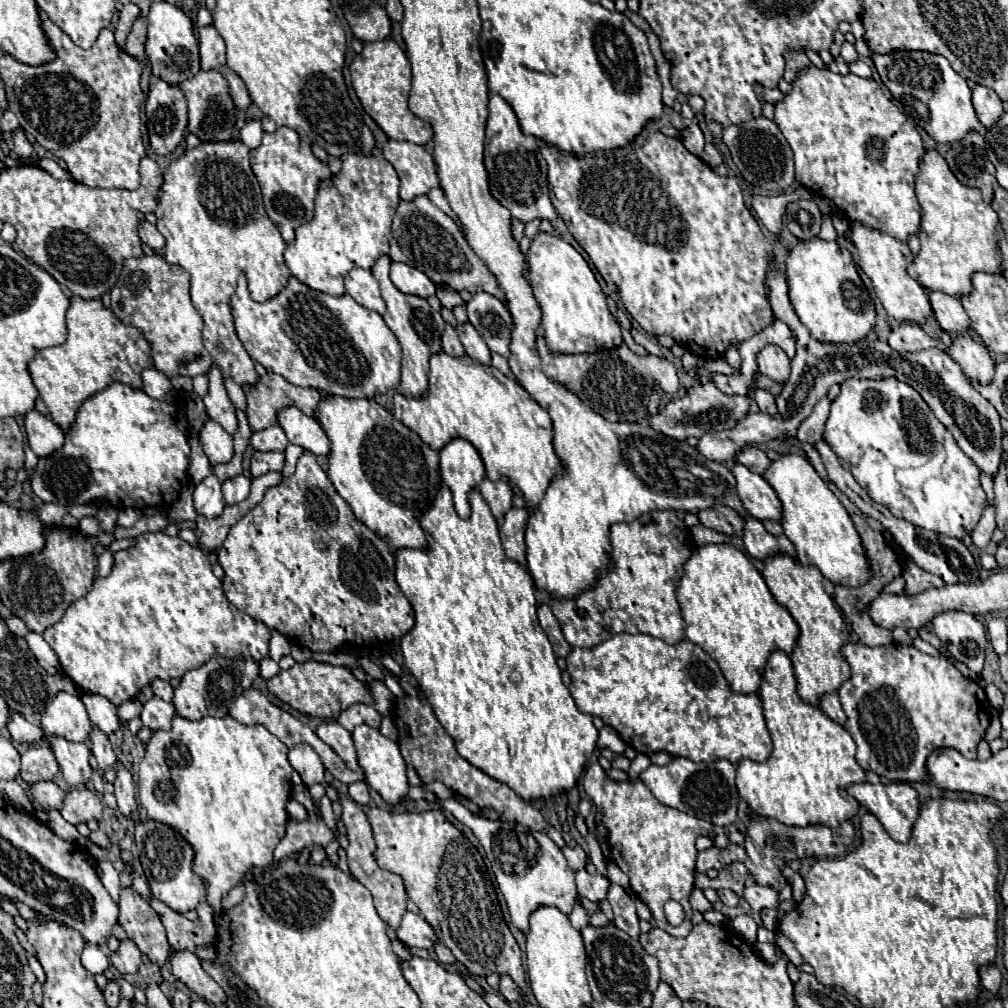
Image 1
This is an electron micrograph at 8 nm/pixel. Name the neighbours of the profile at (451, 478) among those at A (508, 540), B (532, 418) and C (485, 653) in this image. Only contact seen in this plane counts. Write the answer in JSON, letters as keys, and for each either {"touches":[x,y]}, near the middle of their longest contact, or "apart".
{"A":"apart","B":{"touches":[471,445]},"C":{"touches":[454,505]}}

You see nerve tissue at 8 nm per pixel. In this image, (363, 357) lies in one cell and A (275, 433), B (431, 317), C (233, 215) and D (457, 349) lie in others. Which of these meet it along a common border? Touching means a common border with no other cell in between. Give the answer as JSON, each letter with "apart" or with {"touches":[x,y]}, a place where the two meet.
{"A":"apart","B":{"touches":[400,348]},"C":{"touches":[253,301]},"D":"apart"}

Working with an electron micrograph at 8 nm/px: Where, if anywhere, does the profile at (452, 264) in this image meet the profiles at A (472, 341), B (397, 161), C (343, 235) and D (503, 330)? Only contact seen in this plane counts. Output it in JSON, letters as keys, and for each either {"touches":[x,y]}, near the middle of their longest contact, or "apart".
{"A":"apart","B":{"touches":[414,197]},"C":{"touches":[391,226]},"D":{"touches":[491,295]}}

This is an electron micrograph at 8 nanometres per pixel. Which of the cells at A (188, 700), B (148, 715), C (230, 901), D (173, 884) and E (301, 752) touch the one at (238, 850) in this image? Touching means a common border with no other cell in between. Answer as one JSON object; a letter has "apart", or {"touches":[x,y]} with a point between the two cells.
{"A":{"touches":[202,717]},"B":{"touches":[168,729]},"C":{"touches":[228,892]},"D":{"touches":[189,845]},"E":{"touches":[289,761]}}

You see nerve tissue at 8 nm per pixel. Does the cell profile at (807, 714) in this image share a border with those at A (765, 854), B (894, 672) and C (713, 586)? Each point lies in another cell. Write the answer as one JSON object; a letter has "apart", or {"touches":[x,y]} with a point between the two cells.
{"A":{"touches":[800,826]},"B":{"touches":[855,750]},"C":{"touches":[765,666]}}

